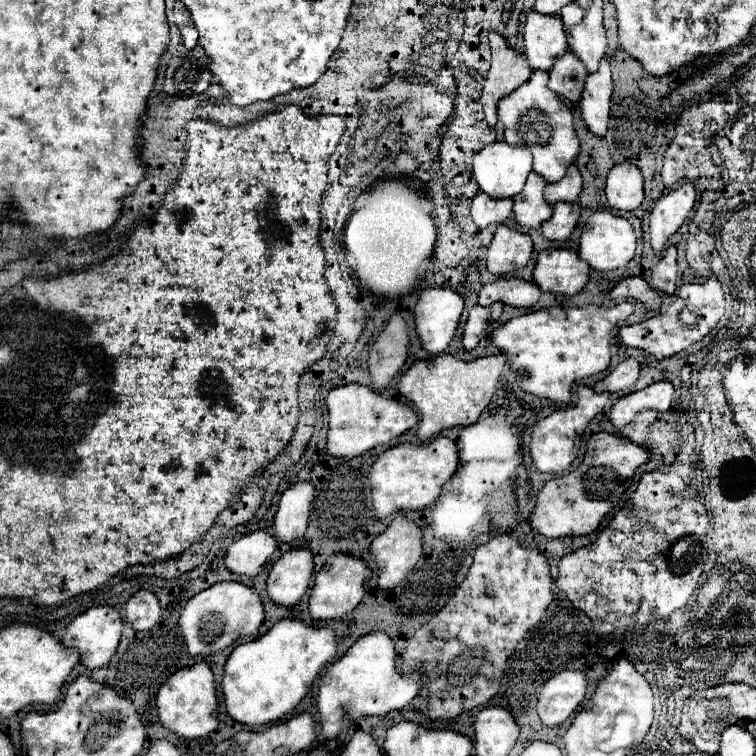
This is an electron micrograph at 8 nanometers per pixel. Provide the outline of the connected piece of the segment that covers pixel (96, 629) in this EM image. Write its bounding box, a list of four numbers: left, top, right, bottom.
[62,607,122,669]

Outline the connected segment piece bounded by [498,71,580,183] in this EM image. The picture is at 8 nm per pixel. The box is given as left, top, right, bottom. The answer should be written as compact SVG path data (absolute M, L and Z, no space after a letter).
M532 71L532 77L524 85L500 99L498 119L504 125L506 143L528 147L534 155L534 171L548 183L560 181L580 153L580 141L574 131L572 113L562 99L548 89L548 73L544 71Z

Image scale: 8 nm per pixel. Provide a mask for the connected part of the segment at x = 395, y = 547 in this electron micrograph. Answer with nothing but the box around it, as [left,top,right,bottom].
[370,513,422,589]

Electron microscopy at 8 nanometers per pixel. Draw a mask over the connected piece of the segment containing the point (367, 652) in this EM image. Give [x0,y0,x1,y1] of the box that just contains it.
[318,631,420,741]

